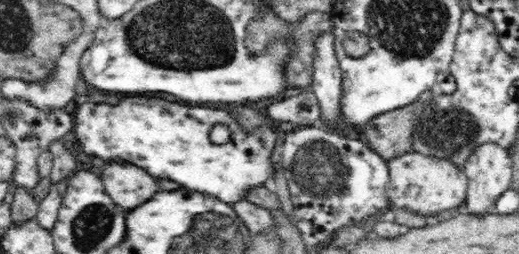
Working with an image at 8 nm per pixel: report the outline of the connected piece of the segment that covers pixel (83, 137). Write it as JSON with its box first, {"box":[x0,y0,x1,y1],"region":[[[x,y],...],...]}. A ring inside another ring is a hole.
{"box":[74,98,276,203],"region":[[[124,98],[120,104],[94,104],[86,102],[76,112],[76,128],[74,128],[77,142],[82,151],[91,157],[98,157],[102,162],[110,162],[116,158],[122,158],[122,162],[134,162],[136,166],[142,166],[148,174],[154,174],[156,178],[168,178],[172,182],[178,182],[184,188],[198,190],[204,194],[214,194],[214,198],[222,198],[223,202],[238,203],[246,199],[246,194],[257,187],[264,187],[268,178],[275,173],[272,162],[272,151],[275,147],[276,131],[272,127],[260,127],[256,132],[244,132],[244,128],[222,110],[214,108],[200,108],[200,106],[180,106],[176,102],[160,100],[160,98]],[[214,124],[234,124],[232,130],[236,134],[230,136],[228,144],[212,144],[208,138],[208,130]]]}

